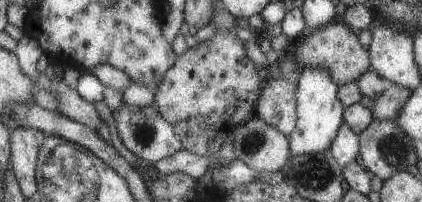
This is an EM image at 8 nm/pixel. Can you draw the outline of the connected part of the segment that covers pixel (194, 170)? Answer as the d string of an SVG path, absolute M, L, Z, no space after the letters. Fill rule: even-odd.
M181 148L170 157L163 157L153 164L156 172L160 175L168 175L179 171L197 181L207 172L209 160L210 158L207 155L199 156Z

